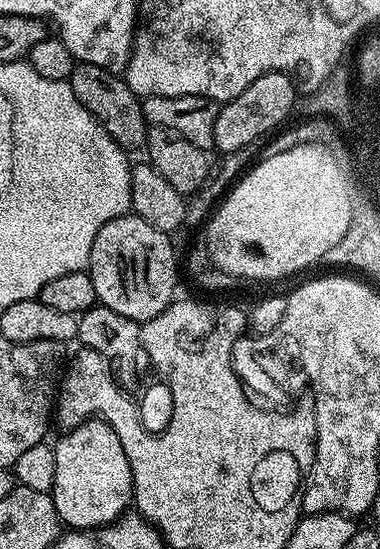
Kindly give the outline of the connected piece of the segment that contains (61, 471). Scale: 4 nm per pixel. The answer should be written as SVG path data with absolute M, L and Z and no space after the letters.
M96 418L79 424L72 432L62 433L58 438L60 440L54 441L53 444L57 454L57 478L50 493L51 497L55 499L60 521L71 530L98 530L119 519L124 512L128 511L129 505L132 503L133 478L129 470L129 458L125 458L121 438L117 438L117 434L113 434L113 426Z

